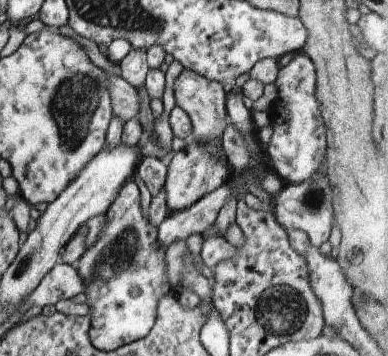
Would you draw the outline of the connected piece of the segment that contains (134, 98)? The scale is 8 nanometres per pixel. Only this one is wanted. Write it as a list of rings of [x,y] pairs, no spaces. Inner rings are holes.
[[[106,72],[109,82],[109,94],[112,98],[112,117],[120,118],[124,123],[134,119],[142,107],[138,90],[123,77]]]

